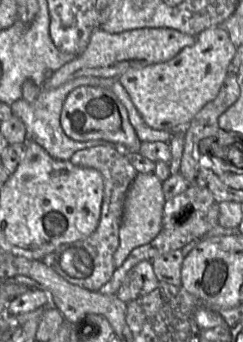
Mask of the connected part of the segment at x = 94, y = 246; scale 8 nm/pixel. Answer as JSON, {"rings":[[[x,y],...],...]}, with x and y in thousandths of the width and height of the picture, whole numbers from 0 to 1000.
{"rings":[[[387,427],[309,444],[284,471],[317,485],[387,491],[424,518],[428,558],[399,667],[354,696],[272,711],[226,734],[222,789],[272,822],[374,851],[403,851],[440,827],[477,787],[465,746],[490,716],[490,667],[502,646],[523,556],[568,503],[527,459],[444,427]]]}

